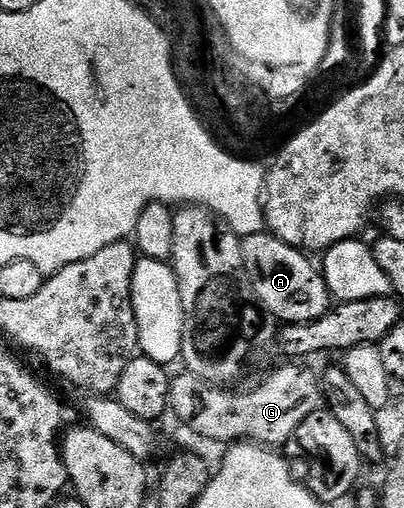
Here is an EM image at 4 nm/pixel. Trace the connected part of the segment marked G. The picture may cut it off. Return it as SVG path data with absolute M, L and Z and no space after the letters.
M285 364L278 370L273 370L258 386L250 390L237 390L241 388L222 388L214 386L196 378L188 372L174 377L169 383L169 404L171 414L174 414L185 426L190 426L201 438L210 438L213 442L225 442L224 444L236 444L238 442L251 442L260 444L266 448L282 448L293 442L293 433L311 416L311 412L322 409L321 384L318 375L312 374L305 364Z

